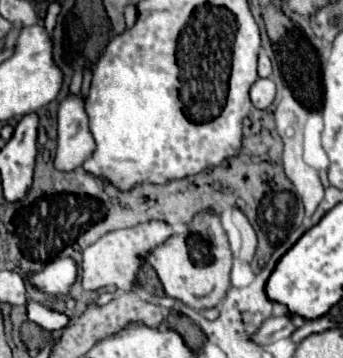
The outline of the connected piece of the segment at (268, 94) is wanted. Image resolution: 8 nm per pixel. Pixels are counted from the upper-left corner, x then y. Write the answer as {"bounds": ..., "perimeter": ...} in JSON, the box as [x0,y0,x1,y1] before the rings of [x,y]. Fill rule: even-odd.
{"bounds":[250,78,276,110],"perimeter":[[[258,78],[250,88],[250,100],[256,108],[264,110],[274,102],[276,96],[276,84],[270,78]]]}

